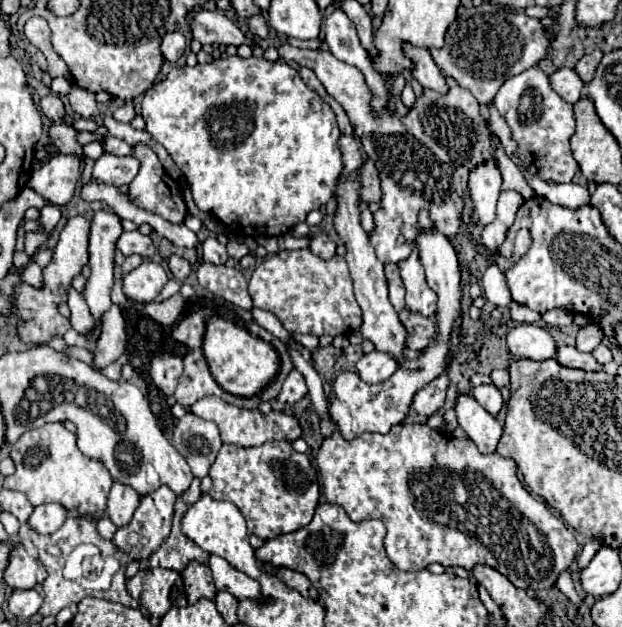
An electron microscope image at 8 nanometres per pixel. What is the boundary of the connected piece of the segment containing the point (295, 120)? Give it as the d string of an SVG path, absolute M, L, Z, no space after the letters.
M228 56L228 58L218 58L212 60L210 64L196 64L196 66L174 66L168 76L164 80L160 80L158 84L154 84L152 88L146 90L144 100L142 100L142 118L146 122L146 132L152 136L154 142L162 144L168 154L172 156L172 160L176 162L176 166L182 170L194 202L200 210L216 216L224 226L228 226L230 232L234 232L236 236L282 236L286 234L292 226L296 226L298 222L304 222L306 214L310 210L320 208L322 204L326 204L336 188L336 178L340 176L340 148L336 146L336 138L340 136L340 128L336 124L336 116L332 112L332 108L314 92L310 90L298 76L298 72L288 66L282 60L270 62L266 58L240 58L240 56Z

